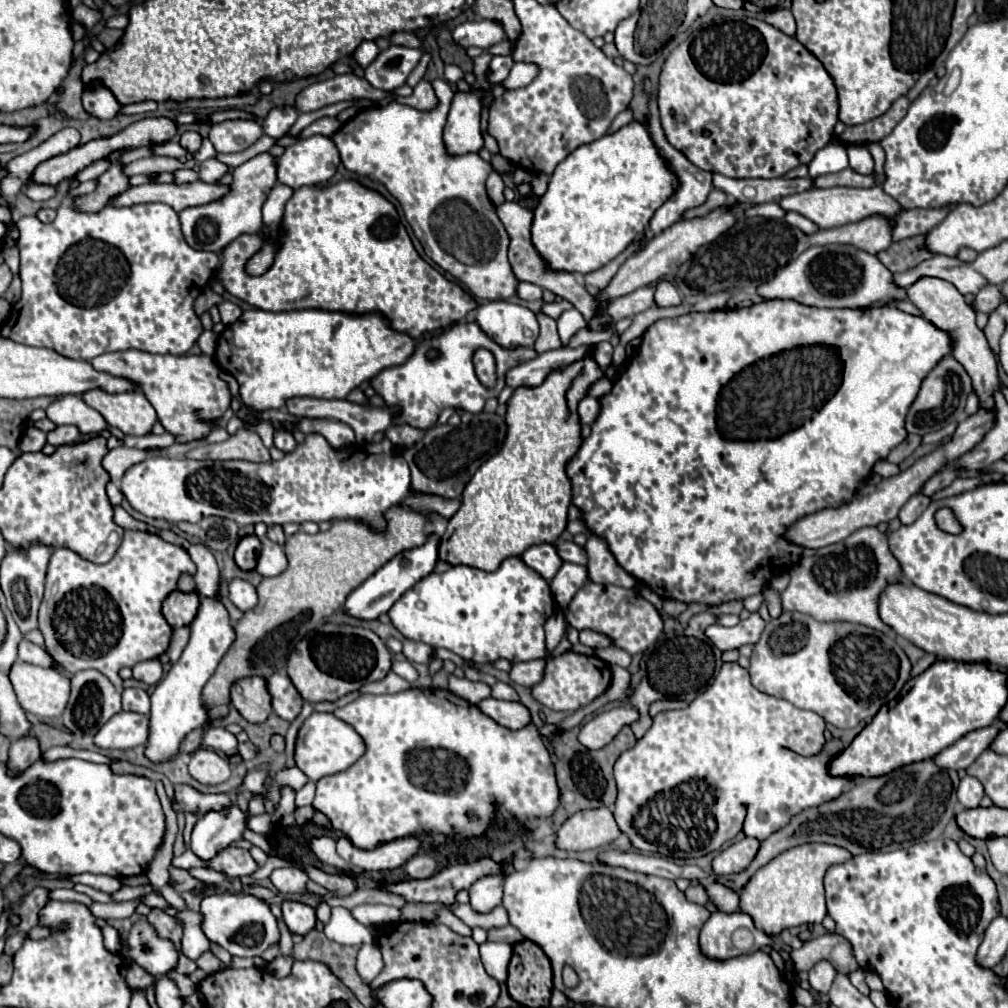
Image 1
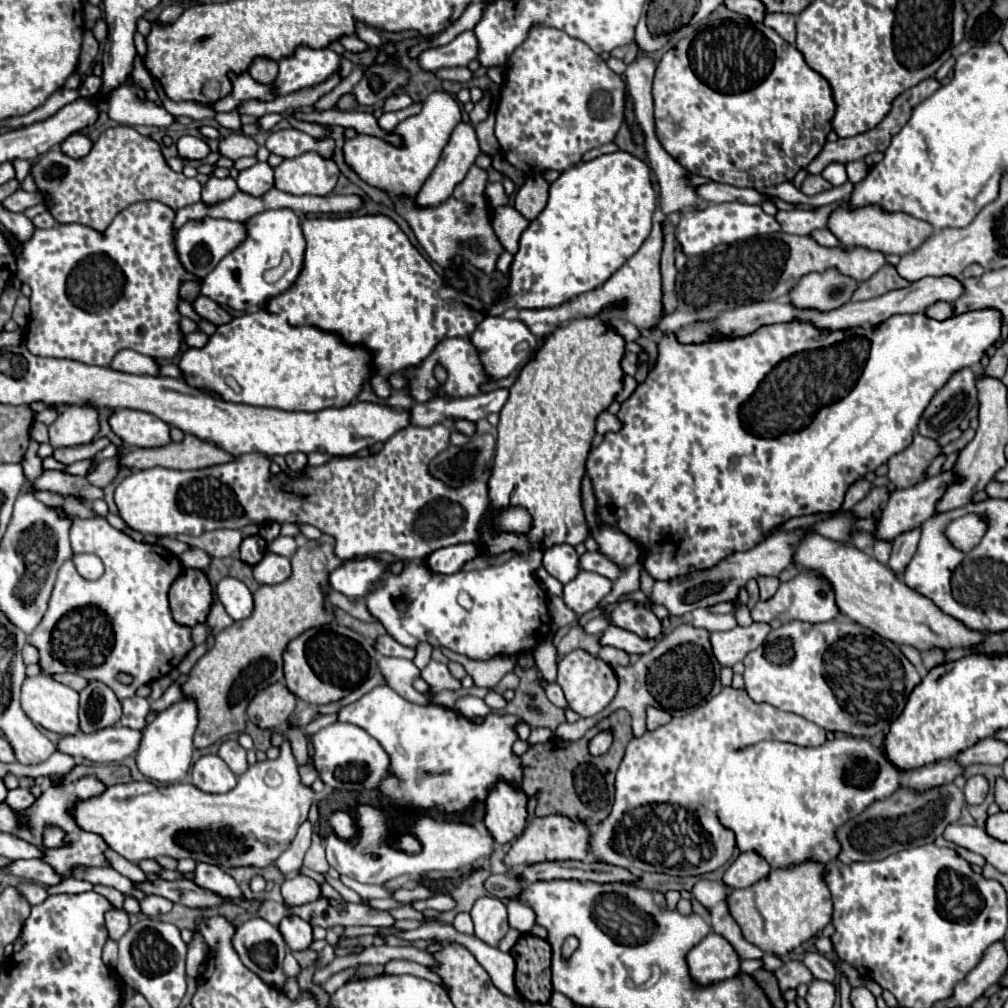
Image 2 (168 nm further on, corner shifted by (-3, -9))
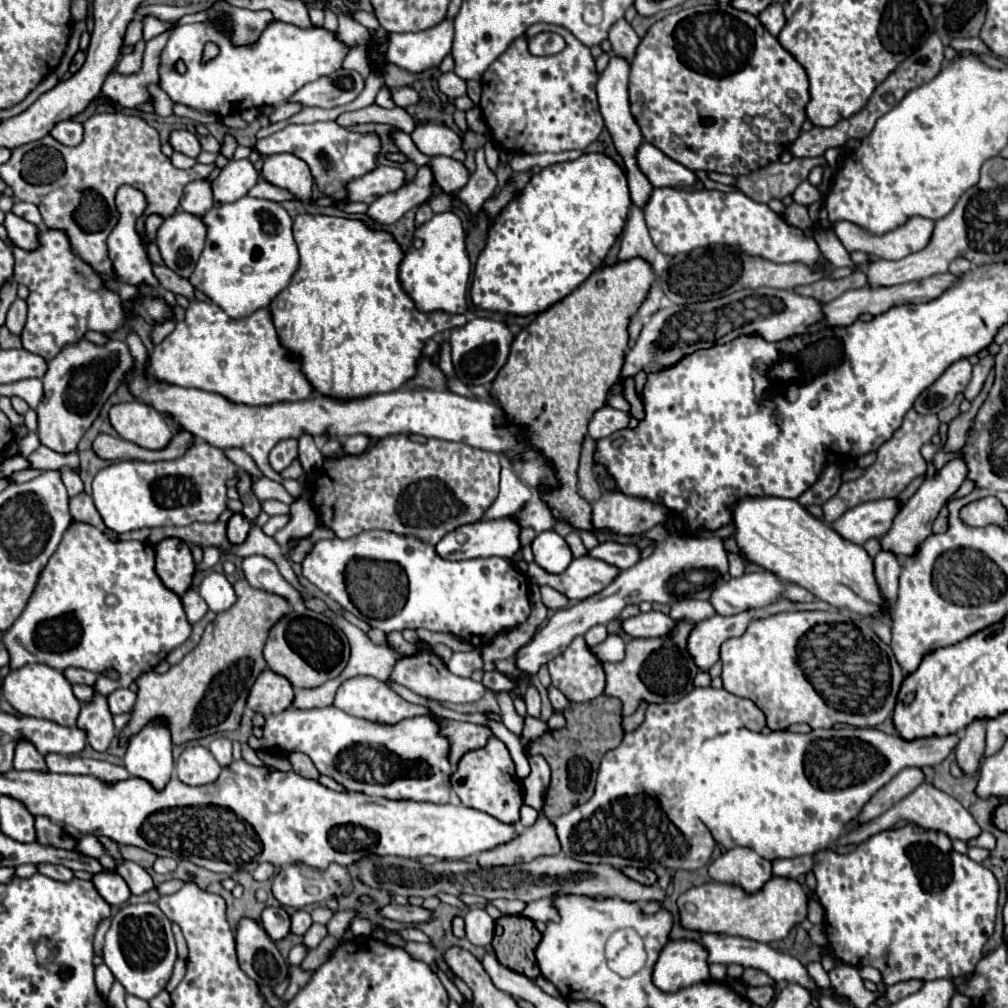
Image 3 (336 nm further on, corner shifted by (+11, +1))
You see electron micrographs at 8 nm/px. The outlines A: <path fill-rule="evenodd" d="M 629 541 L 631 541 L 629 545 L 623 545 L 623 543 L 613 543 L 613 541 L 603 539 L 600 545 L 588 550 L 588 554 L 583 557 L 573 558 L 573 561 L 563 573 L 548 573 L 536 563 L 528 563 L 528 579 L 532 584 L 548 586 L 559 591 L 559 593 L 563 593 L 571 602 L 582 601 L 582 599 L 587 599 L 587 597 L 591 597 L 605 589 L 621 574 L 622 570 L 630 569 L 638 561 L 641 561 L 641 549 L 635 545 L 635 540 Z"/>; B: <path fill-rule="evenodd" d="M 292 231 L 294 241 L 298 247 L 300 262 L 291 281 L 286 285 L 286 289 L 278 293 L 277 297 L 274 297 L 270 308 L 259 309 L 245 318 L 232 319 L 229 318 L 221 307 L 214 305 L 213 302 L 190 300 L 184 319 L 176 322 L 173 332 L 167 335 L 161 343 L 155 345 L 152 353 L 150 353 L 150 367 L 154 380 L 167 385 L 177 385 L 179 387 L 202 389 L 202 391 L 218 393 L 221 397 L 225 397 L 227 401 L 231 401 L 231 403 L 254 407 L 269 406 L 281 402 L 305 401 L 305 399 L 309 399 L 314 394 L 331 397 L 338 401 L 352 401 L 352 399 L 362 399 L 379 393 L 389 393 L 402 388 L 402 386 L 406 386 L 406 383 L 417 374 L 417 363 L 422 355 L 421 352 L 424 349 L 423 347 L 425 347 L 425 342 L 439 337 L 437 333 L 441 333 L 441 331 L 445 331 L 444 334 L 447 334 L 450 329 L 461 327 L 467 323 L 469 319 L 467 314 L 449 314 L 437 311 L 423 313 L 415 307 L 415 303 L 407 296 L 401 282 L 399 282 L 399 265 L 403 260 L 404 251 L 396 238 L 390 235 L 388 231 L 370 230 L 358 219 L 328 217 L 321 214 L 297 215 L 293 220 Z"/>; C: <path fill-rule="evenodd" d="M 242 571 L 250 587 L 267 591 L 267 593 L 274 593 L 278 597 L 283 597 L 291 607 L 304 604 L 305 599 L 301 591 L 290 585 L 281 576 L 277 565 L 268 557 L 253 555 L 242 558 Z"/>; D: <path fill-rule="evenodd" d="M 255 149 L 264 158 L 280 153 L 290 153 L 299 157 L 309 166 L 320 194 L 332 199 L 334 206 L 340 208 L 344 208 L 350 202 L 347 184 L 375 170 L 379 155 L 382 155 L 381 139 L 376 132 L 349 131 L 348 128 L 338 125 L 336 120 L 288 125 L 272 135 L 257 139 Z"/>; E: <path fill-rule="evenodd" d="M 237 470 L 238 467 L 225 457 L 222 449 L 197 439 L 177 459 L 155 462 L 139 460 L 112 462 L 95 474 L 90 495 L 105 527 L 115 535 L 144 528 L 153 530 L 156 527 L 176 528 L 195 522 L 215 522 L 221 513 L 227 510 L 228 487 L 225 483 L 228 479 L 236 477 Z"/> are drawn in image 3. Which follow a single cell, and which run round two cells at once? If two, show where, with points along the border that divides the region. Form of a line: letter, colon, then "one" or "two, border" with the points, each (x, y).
A: two, border (587, 554), (615, 564), (621, 570)
B: two, border (269, 309), (278, 341), (288, 355), (298, 362), (300, 372), (306, 378), (314, 393)
C: one
D: one
E: one

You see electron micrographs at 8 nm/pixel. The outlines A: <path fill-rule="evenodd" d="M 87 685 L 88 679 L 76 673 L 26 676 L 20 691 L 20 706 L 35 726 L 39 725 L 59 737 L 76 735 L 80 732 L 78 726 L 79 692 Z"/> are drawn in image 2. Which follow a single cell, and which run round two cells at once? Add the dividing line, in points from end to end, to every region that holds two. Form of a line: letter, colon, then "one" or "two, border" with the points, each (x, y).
A: two, border (50, 676), (64, 684), (78, 692)

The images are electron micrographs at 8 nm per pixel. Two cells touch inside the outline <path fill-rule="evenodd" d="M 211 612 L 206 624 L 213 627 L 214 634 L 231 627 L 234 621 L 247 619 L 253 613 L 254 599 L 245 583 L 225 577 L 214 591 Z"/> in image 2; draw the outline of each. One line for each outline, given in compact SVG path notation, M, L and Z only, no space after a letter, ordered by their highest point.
M225 577L218 583L214 595L223 603L227 613L234 621L247 619L253 613L253 595L247 585L239 579Z
M216 598L213 599L211 612L209 613L206 624L213 627L213 632L216 634L224 631L227 627L231 627L232 623L234 623L234 619L229 616L223 603Z

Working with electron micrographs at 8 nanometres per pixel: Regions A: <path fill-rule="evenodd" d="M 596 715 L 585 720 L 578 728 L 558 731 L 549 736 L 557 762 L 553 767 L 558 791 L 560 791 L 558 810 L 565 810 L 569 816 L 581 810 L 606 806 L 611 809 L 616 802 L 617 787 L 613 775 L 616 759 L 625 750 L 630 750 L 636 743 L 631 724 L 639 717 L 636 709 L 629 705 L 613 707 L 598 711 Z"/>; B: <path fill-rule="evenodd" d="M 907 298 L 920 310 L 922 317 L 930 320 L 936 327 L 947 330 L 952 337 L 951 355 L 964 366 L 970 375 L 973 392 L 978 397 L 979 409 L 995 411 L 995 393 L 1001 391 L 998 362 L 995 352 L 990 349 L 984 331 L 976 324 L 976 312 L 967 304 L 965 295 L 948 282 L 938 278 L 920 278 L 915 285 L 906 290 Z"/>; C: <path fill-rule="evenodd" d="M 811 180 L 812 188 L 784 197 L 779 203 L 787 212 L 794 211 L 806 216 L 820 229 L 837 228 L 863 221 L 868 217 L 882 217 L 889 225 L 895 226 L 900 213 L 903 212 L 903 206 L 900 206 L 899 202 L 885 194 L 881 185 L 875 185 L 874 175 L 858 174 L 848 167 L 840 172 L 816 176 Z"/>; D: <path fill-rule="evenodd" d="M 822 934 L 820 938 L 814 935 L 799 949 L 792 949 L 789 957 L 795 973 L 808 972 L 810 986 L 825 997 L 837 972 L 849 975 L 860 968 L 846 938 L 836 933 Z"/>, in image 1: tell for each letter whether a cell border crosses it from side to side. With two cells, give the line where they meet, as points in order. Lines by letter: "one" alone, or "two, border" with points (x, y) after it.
A: two, border (629, 726), (625, 725), (609, 742), (596, 749), (586, 748), (576, 737), (579, 733)
B: one
C: two, border (874, 185), (868, 187), (813, 187)
D: two, border (807, 971), (818, 961), (826, 960), (836, 973)

